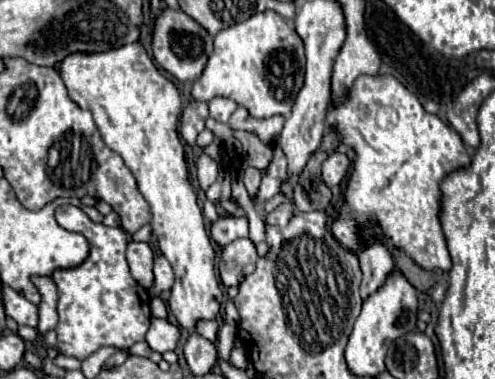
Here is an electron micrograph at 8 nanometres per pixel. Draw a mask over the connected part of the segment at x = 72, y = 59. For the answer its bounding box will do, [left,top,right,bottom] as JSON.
[57,43,221,333]

